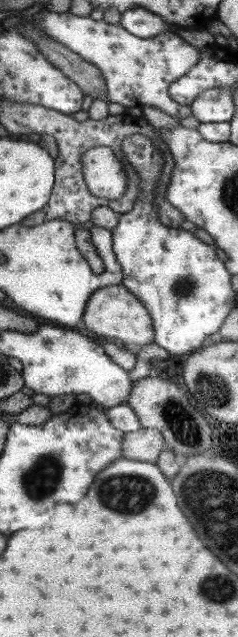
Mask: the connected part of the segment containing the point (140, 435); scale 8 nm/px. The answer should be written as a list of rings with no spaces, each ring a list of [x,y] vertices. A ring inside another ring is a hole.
[[[141,428],[123,438],[123,457],[132,461],[156,463],[158,454],[166,447],[160,433],[153,428]]]

